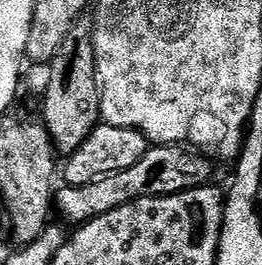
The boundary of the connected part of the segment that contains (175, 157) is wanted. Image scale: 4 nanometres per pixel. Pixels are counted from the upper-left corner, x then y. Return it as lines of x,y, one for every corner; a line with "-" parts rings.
153,146
147,154
143,154
143,158
139,158
139,162
135,162
135,166
127,170
107,174
87,186
65,184
58,187
55,192
55,212
66,220
66,225
80,226
145,196
170,196
192,188
204,188
212,181
209,179
213,176
213,167
215,164
210,157
188,147

